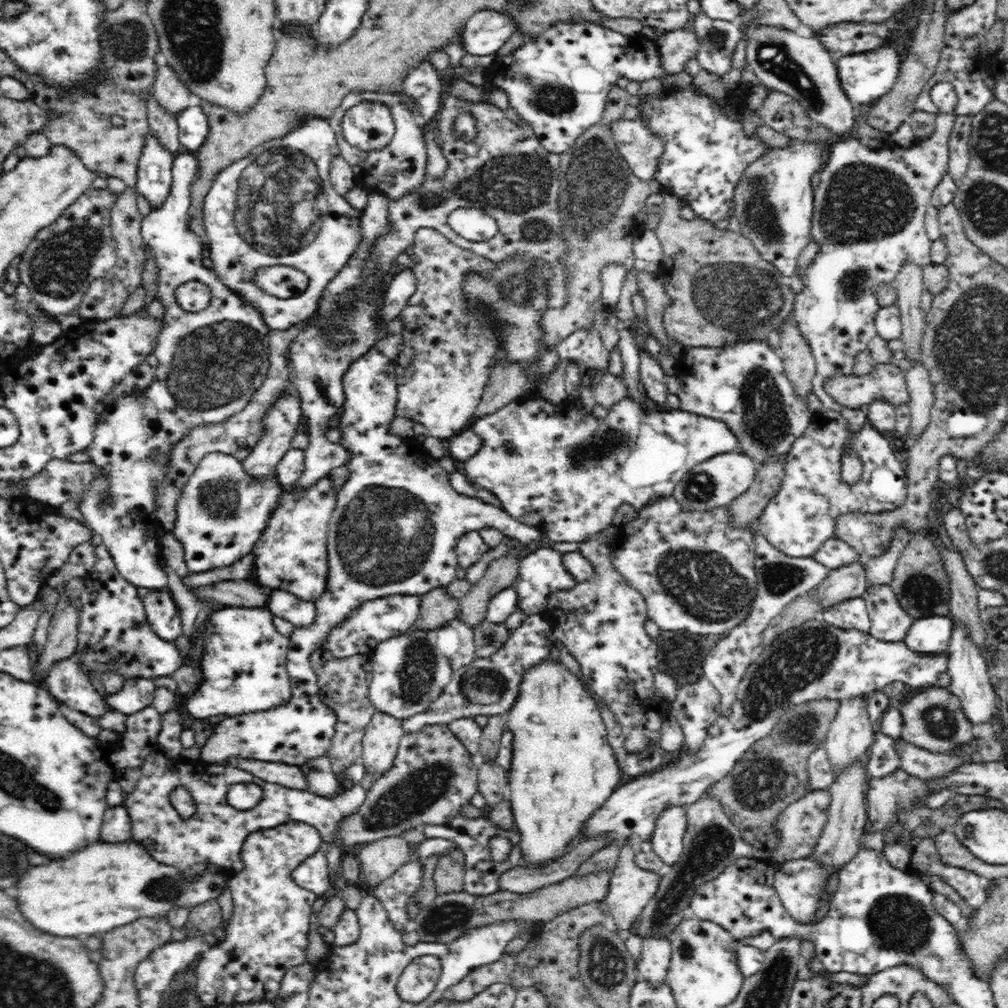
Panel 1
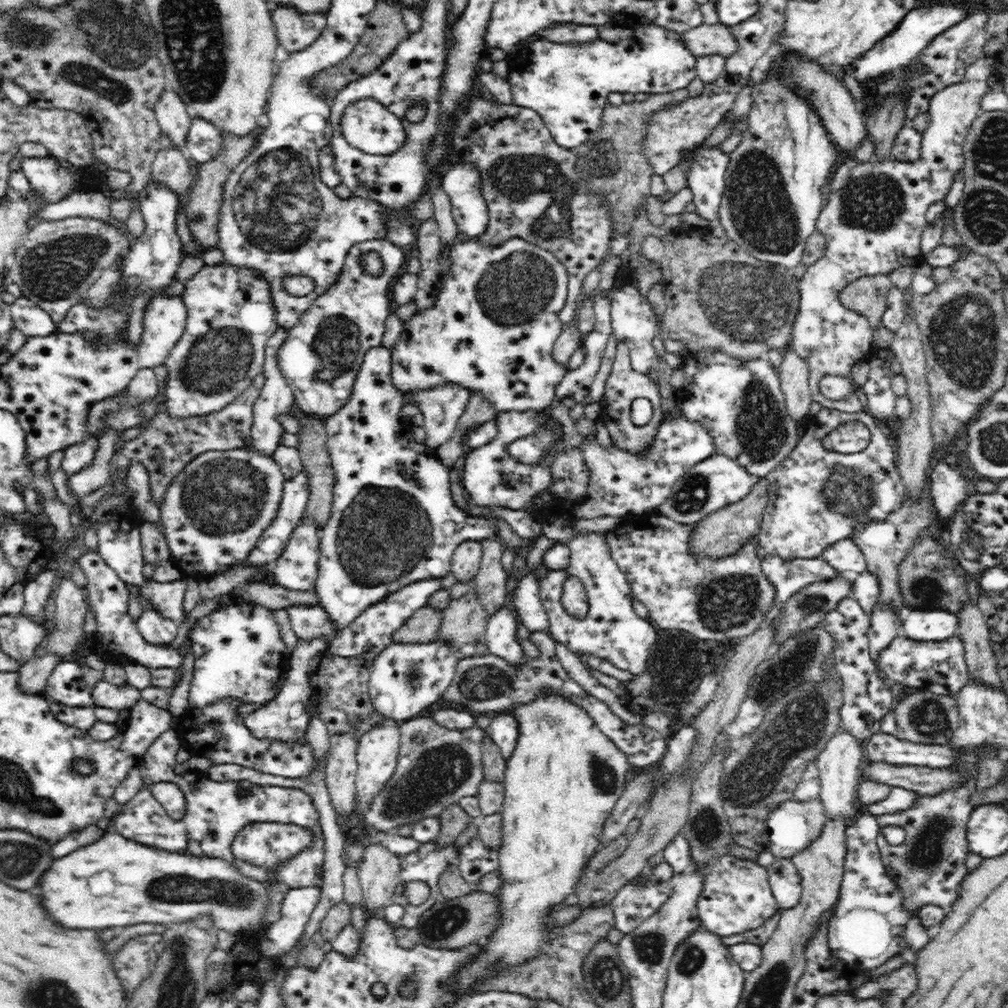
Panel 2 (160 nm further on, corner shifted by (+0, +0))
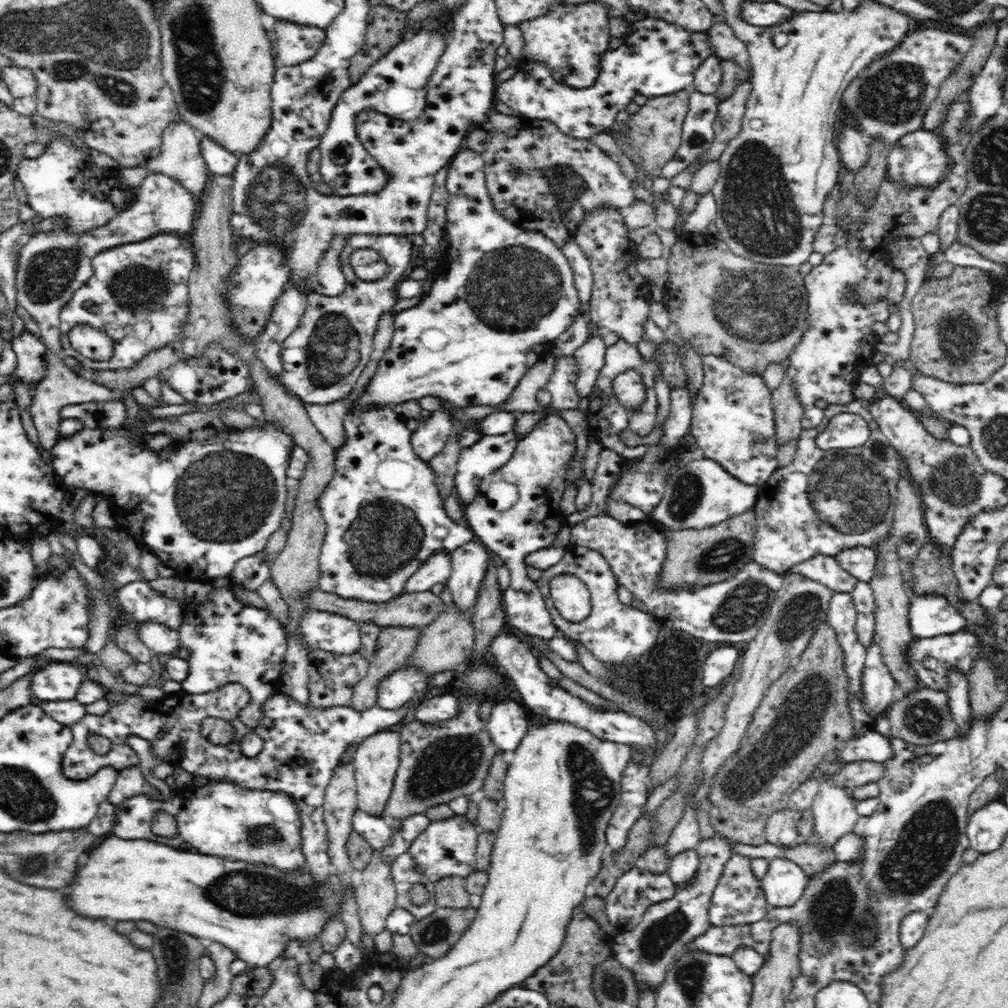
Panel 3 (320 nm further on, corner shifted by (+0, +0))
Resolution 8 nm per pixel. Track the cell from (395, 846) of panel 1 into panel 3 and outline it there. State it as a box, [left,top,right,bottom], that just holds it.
[355,852,397,938]

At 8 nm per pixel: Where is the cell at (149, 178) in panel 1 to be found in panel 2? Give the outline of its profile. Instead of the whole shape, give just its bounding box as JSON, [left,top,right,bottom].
[57,179,184,340]

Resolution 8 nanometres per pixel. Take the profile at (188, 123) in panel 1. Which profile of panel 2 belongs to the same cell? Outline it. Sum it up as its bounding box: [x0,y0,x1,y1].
[186,117,221,163]

